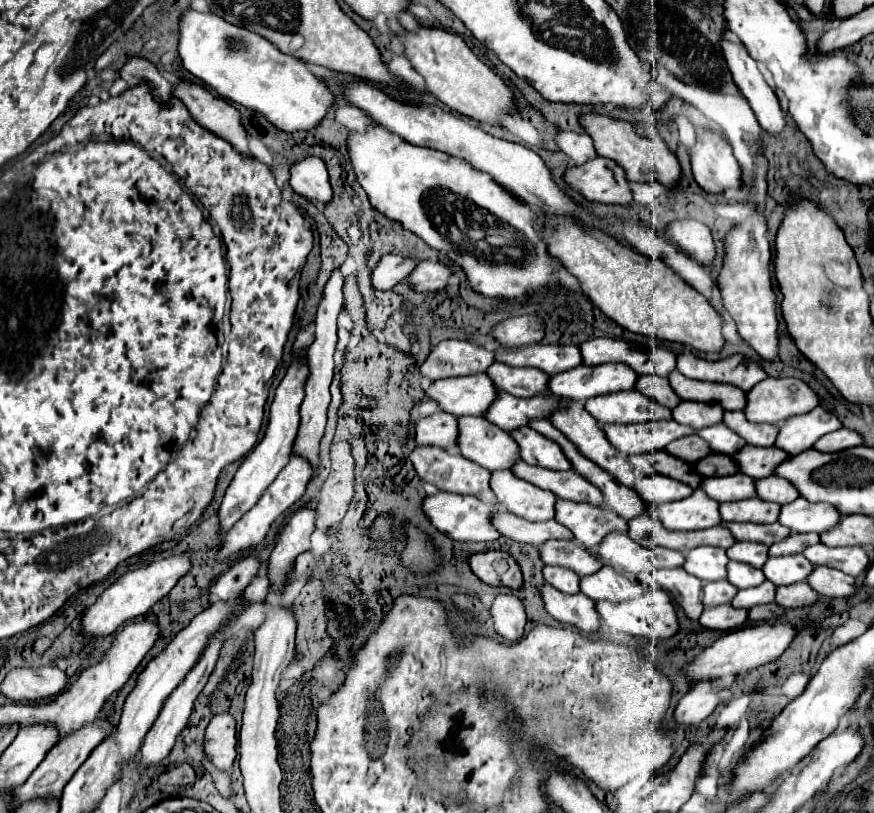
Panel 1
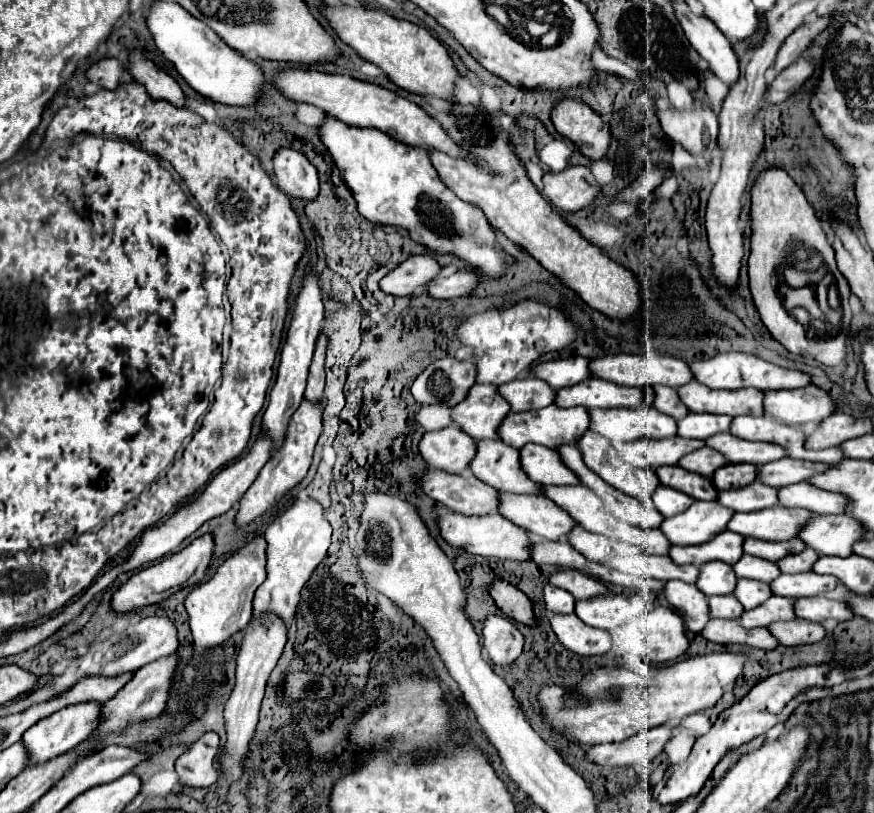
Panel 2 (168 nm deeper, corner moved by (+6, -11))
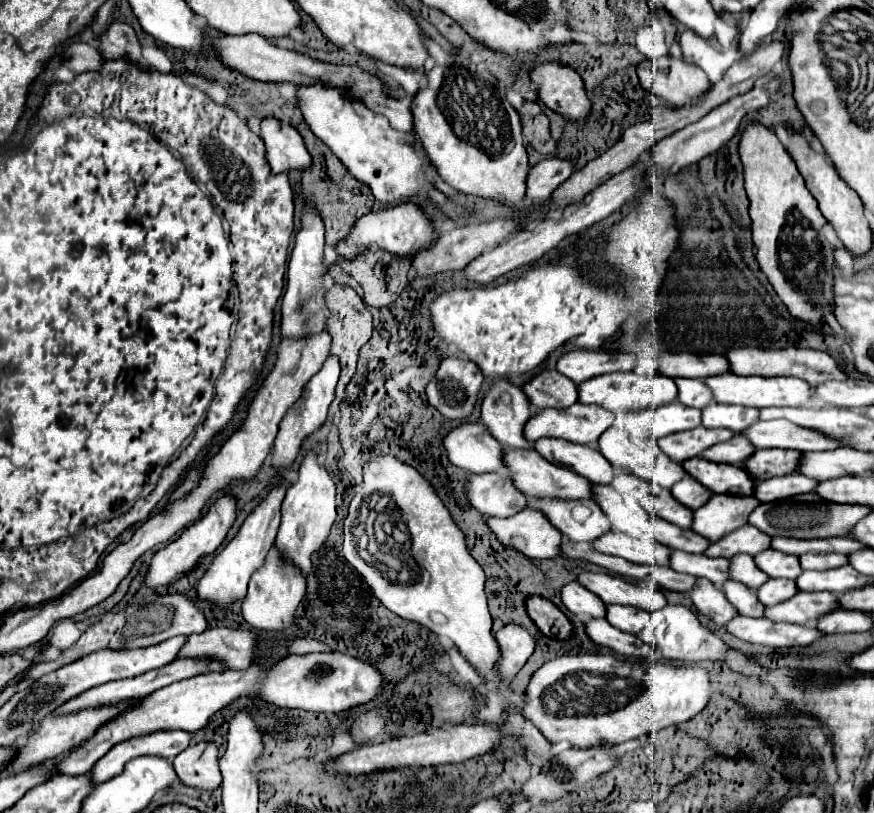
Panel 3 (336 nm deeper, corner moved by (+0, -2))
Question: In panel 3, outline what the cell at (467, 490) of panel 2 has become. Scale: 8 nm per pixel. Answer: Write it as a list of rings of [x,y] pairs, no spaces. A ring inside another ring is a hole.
[[[508,472],[470,474],[464,486],[466,498],[472,508],[484,516],[508,518],[526,508],[526,496],[514,488]]]

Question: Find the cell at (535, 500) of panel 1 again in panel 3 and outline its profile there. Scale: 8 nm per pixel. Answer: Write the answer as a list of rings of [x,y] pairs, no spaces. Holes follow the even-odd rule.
[[[532,500],[528,506],[544,512],[548,522],[572,542],[590,542],[610,530],[610,522],[594,500]]]

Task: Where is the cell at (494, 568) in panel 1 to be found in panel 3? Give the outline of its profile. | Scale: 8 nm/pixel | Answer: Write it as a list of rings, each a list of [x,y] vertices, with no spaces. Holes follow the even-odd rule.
[[[526,596],[524,606],[530,620],[540,628],[544,636],[560,638],[560,640],[570,636],[572,626],[568,618],[550,600],[544,600],[542,596]]]

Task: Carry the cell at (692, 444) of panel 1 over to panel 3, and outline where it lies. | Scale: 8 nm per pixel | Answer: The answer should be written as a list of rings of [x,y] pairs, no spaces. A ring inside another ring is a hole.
[[[734,434],[732,440],[726,440],[724,444],[714,444],[712,448],[706,448],[702,452],[702,458],[710,460],[710,462],[724,462],[724,464],[732,464],[732,466],[740,466],[744,462],[744,458],[752,456],[756,448],[752,448],[752,444],[742,436],[742,434]]]

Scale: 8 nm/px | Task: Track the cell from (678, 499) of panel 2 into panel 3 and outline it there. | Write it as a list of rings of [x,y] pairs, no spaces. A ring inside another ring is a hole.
[[[684,476],[684,480],[676,482],[670,488],[670,492],[680,504],[684,504],[690,510],[700,508],[700,504],[708,502],[708,498],[712,496],[712,492],[708,492],[708,488],[702,488],[702,484],[698,484],[696,480],[690,480],[690,476]]]

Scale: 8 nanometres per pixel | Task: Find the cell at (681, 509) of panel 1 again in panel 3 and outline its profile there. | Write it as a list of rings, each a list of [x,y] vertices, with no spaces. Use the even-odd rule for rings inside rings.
[[[714,494],[704,506],[694,510],[692,530],[710,542],[744,526],[750,512],[760,502],[754,496],[720,496]]]

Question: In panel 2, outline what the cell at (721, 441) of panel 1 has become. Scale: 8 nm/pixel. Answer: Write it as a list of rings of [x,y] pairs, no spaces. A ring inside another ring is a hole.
[[[716,433],[714,437],[706,439],[706,445],[722,451],[722,455],[730,463],[764,465],[764,463],[778,461],[778,459],[786,457],[786,451],[780,445],[766,443],[766,441],[746,441],[732,433]]]

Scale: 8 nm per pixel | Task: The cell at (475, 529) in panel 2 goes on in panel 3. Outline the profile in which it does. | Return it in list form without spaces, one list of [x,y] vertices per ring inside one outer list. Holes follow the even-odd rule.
[[[524,508],[510,518],[484,516],[484,522],[500,544],[514,548],[524,556],[558,556],[562,534],[552,524],[548,524],[546,516],[538,510]]]

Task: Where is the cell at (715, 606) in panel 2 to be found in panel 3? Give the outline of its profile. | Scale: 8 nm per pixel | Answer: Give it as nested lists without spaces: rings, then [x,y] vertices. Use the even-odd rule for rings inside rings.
[[[728,580],[728,582],[722,586],[722,592],[724,592],[724,596],[728,598],[728,602],[738,610],[738,614],[742,614],[742,616],[754,616],[754,618],[760,618],[760,616],[762,616],[764,606],[758,602],[754,590],[746,588],[746,586],[740,584],[740,582]]]

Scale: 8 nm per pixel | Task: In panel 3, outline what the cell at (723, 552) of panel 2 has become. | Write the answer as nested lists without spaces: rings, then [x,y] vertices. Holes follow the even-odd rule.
[[[744,524],[742,528],[732,530],[730,534],[722,536],[716,542],[710,542],[706,548],[706,556],[722,556],[722,558],[732,558],[734,554],[750,554],[756,556],[758,552],[770,548],[770,538],[768,534],[760,532],[758,528]]]

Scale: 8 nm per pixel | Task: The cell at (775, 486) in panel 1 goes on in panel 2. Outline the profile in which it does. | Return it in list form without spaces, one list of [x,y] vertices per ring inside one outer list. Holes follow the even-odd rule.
[[[794,483],[788,487],[782,487],[778,491],[780,505],[784,507],[802,507],[814,513],[828,513],[828,515],[840,515],[848,509],[848,499],[840,493],[824,491],[812,483]]]

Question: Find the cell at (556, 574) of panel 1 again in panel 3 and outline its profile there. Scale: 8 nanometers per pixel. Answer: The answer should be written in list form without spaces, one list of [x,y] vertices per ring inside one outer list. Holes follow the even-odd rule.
[[[570,582],[562,588],[562,604],[582,618],[598,618],[604,616],[604,604],[598,596],[588,592],[584,586]]]

